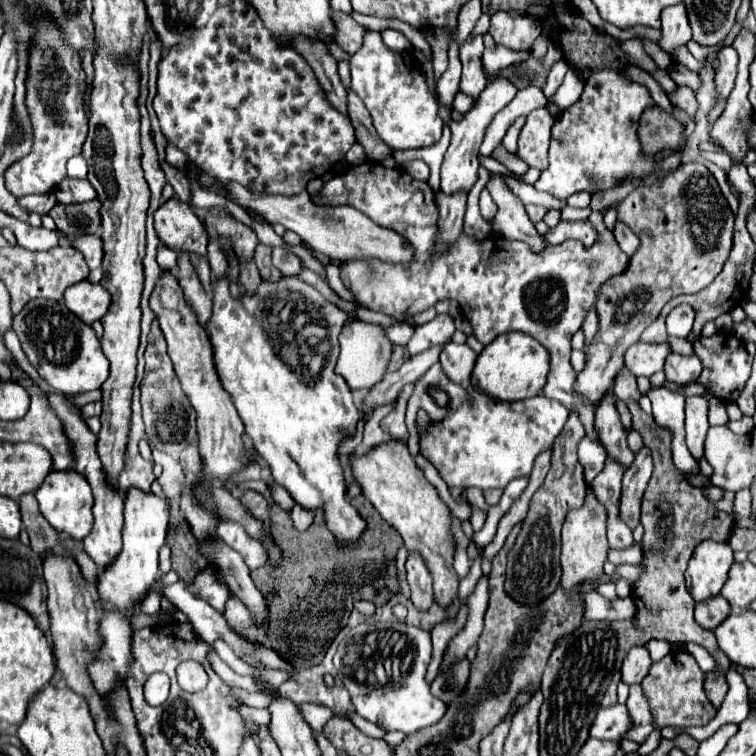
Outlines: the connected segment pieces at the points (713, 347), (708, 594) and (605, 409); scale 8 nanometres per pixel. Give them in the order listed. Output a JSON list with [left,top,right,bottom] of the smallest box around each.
[[696,334,752,402],[686,540,734,602],[596,396,634,468]]

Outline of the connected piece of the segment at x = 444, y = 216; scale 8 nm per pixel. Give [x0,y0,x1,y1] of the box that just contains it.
[436,192,466,246]

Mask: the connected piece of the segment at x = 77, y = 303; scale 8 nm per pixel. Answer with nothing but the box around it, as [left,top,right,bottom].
[64,280,112,324]

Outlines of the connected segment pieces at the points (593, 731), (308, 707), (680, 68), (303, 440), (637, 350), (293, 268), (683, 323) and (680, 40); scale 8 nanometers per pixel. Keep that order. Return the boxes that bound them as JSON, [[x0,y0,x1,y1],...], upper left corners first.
[[590,704,632,742],[298,702,333,734],[670,64,701,93],[208,278,366,544],[624,342,672,376],[272,248,304,276],[666,304,695,338],[658,4,692,54]]

